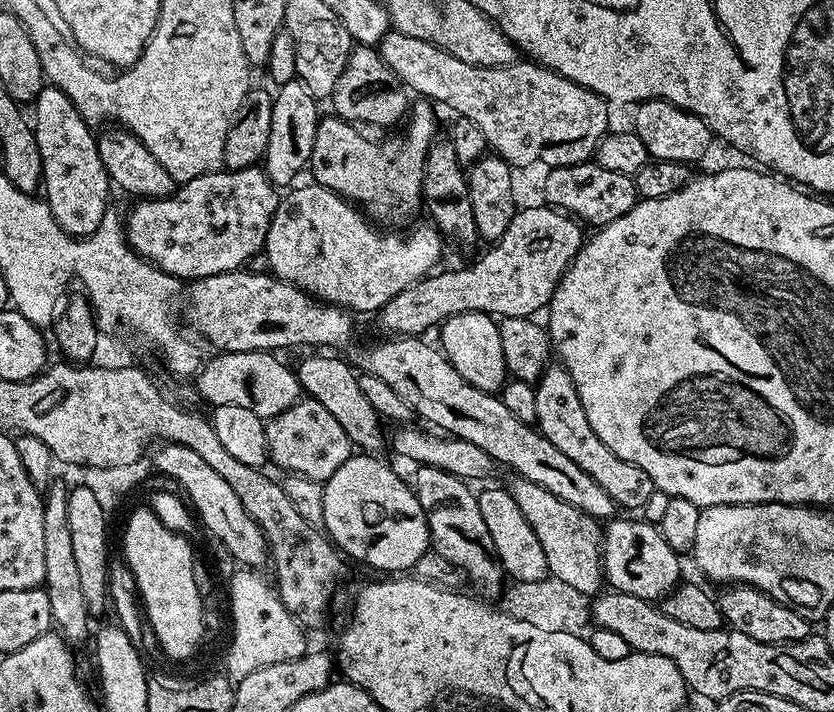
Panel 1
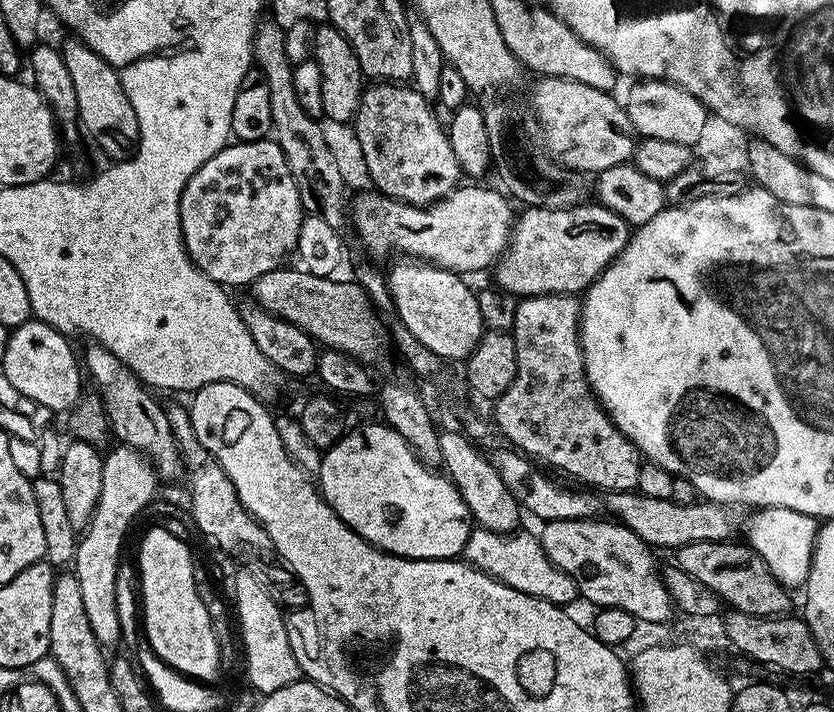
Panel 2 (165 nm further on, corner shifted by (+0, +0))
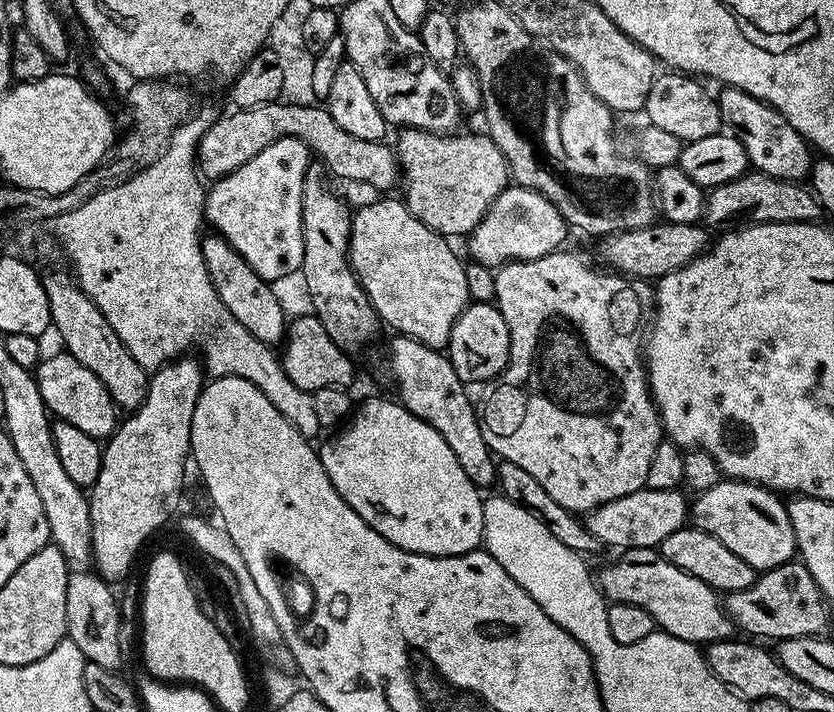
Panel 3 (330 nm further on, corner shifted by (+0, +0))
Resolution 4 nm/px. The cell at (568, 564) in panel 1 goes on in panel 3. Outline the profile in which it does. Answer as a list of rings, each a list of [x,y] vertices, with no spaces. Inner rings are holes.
[[[630,548],[619,553],[613,564],[598,572],[600,591],[609,601],[642,606],[654,618],[657,629],[685,644],[707,646],[713,640],[726,640],[733,635],[734,625],[724,611],[721,597],[702,578],[678,570],[656,548]]]

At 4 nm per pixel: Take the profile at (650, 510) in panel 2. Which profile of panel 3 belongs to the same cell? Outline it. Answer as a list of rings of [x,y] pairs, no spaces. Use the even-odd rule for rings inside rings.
[[[722,478],[695,499],[690,504],[691,523],[718,538],[722,546],[734,550],[742,562],[750,562],[757,573],[789,563],[797,555],[794,526],[790,526],[787,503],[771,488],[751,484],[748,480]]]

